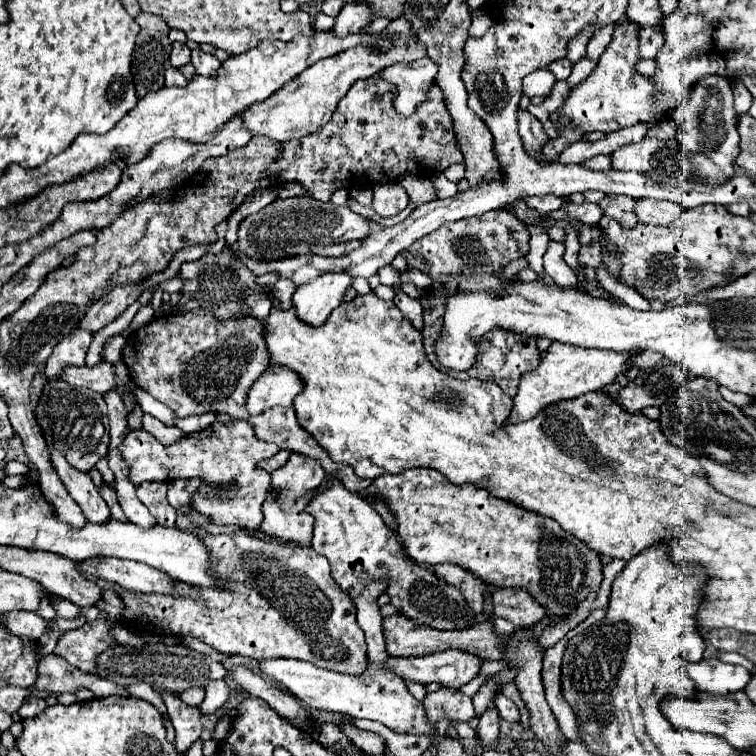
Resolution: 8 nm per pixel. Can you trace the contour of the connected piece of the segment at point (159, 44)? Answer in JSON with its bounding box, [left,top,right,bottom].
[131,12,171,98]

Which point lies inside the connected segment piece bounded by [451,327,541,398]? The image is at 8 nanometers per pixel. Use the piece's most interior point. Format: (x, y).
(514, 353)

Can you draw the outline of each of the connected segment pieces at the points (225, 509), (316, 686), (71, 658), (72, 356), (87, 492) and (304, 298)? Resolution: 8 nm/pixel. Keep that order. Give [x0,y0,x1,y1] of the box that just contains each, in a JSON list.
[[121,419,279,530],[259,582,433,734],[53,612,115,672],[45,328,93,380],[49,448,111,524],[293,272,351,326]]

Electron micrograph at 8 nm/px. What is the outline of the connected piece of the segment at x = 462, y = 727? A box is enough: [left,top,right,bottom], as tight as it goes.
[451,722,475,740]

